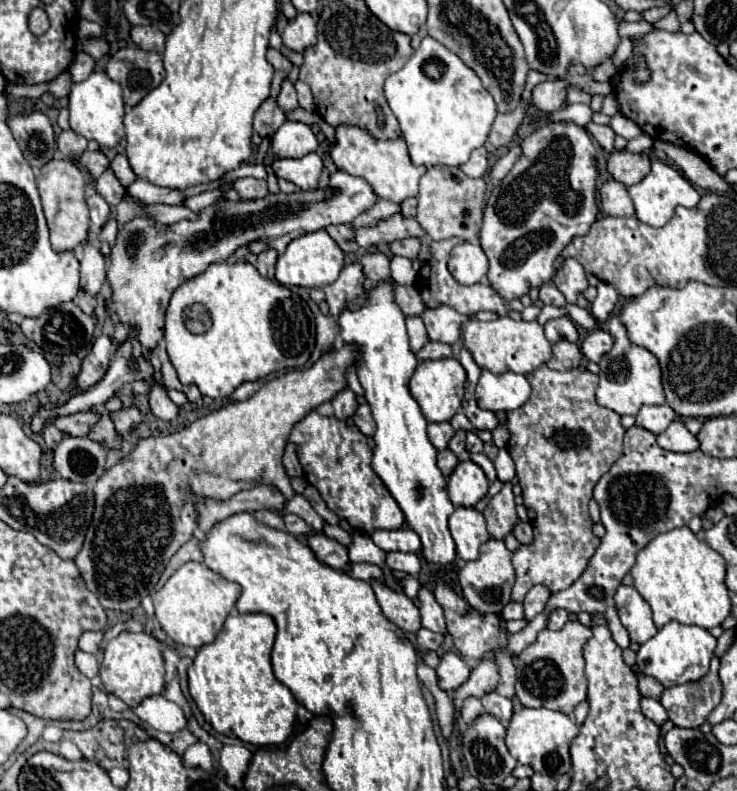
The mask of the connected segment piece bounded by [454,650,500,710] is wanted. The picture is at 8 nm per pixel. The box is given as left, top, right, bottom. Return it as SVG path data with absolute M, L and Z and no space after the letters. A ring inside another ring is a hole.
M496 650L486 652L484 658L478 662L478 666L472 668L470 678L454 692L454 706L456 706L456 710L460 710L464 698L468 698L468 696L482 698L482 694L488 694L488 692L496 690L500 674L498 674L498 666L496 666L494 654L496 654Z

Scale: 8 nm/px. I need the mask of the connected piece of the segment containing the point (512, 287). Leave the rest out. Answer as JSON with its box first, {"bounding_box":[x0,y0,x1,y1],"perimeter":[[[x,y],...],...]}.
{"bounding_box":[480,122,598,300],"perimeter":[[[550,122],[526,136],[520,148],[522,154],[508,176],[492,188],[480,228],[480,246],[490,260],[488,282],[504,300],[550,282],[554,260],[576,236],[588,234],[598,216],[596,148],[586,128]]]}

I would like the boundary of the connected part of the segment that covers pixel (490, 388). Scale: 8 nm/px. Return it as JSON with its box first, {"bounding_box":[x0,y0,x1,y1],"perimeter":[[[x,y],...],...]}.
{"bounding_box":[476,370,530,412],"perimeter":[[[482,370],[476,386],[476,402],[482,410],[510,412],[520,408],[530,398],[530,384],[526,376],[516,372],[492,374]]]}

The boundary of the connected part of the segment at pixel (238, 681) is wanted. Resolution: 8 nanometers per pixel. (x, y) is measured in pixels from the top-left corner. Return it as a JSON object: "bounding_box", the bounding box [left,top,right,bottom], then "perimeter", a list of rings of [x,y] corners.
{"bounding_box":[188,612,298,746],"perimeter":[[[232,612],[226,618],[226,624],[222,632],[216,636],[216,640],[198,650],[194,664],[188,668],[190,696],[204,714],[206,722],[210,722],[216,732],[256,746],[276,746],[290,736],[296,720],[298,702],[294,700],[292,692],[286,686],[282,686],[272,674],[270,652],[274,646],[274,638],[276,638],[276,624],[270,616]]]}

